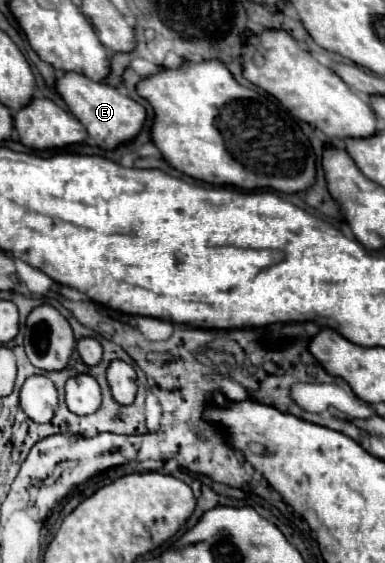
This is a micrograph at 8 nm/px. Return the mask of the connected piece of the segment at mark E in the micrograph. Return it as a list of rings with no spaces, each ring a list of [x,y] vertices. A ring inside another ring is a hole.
[[[68,71],[56,79],[56,89],[58,89],[60,97],[64,99],[64,103],[68,105],[70,113],[86,127],[88,137],[100,149],[114,149],[116,145],[132,139],[134,135],[138,135],[138,131],[142,129],[142,123],[146,119],[146,111],[140,103],[132,101],[126,95],[120,95],[114,87],[110,87],[106,83],[88,79],[86,75]]]

